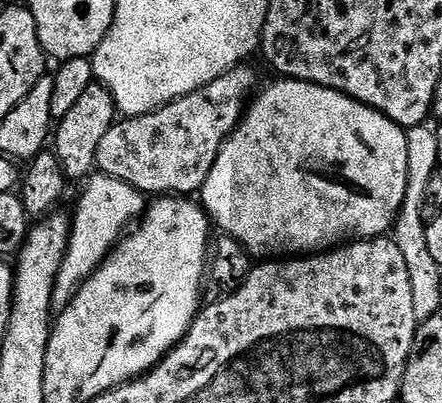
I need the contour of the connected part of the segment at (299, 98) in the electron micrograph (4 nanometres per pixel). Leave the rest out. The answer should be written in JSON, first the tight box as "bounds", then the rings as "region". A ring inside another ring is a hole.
{"bounds":[200,79,408,259],"region":[[[278,79],[275,85],[263,88],[249,102],[242,114],[242,122],[234,128],[234,133],[224,143],[212,171],[200,190],[200,204],[211,217],[213,224],[222,228],[225,236],[236,239],[254,259],[297,259],[303,255],[317,255],[329,251],[351,239],[373,239],[391,232],[395,218],[402,211],[405,189],[408,183],[408,143],[406,132],[401,125],[377,113],[372,107],[361,105],[344,93],[326,89],[323,85],[313,85],[307,81]]]}

